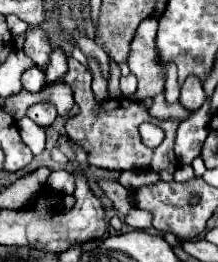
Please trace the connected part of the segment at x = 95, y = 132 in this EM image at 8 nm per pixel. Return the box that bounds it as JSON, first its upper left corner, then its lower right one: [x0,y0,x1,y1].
[59,56,179,172]

